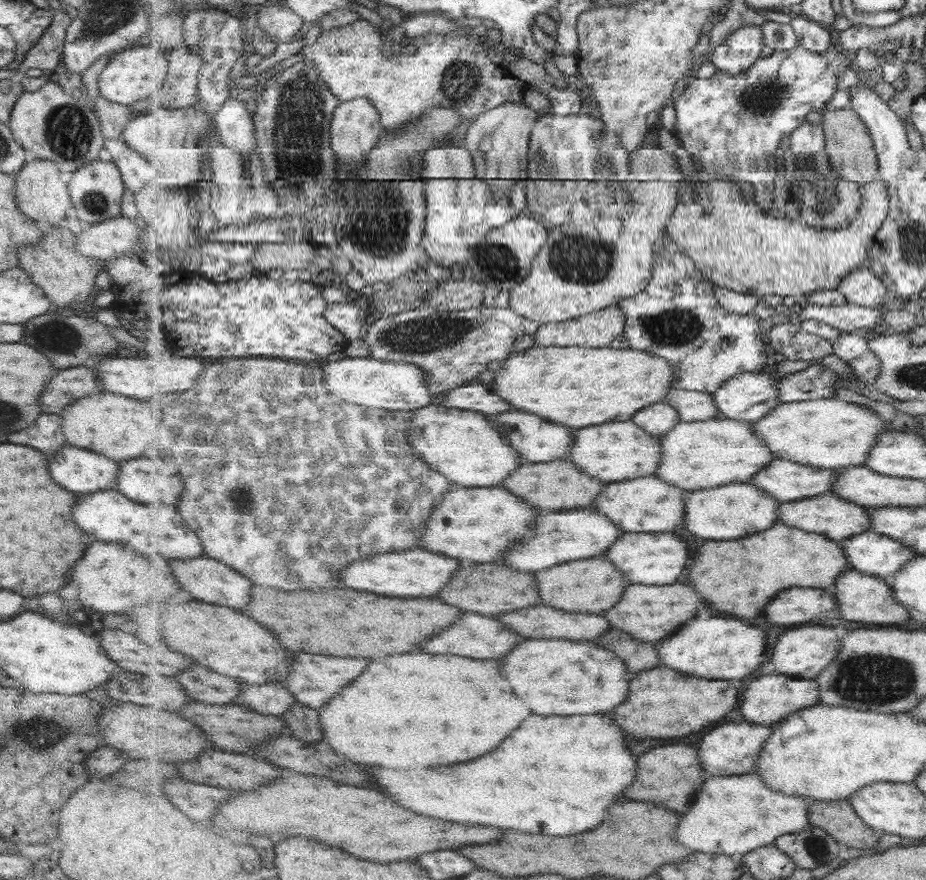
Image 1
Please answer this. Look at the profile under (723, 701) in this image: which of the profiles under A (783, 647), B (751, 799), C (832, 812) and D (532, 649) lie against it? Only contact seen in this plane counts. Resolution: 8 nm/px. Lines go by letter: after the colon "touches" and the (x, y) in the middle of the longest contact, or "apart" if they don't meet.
A: apart
B: apart
C: apart
D: touches (627, 697)

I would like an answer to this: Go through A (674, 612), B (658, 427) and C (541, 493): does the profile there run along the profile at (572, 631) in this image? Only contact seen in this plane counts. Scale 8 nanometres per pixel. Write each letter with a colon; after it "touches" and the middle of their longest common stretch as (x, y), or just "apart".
A: touches (607, 620)
B: apart
C: apart

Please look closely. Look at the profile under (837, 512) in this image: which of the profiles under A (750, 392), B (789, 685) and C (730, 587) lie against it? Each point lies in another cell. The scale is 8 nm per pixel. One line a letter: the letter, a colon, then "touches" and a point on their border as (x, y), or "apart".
A: apart
B: apart
C: touches (811, 532)

